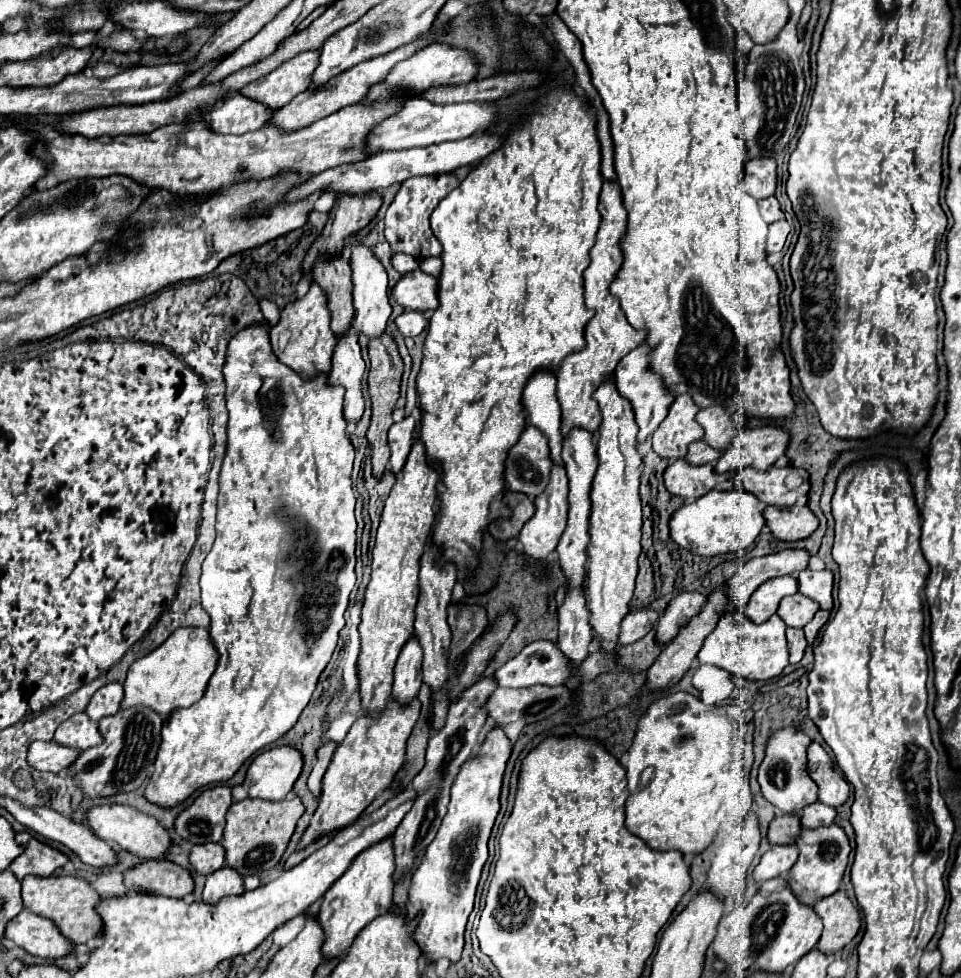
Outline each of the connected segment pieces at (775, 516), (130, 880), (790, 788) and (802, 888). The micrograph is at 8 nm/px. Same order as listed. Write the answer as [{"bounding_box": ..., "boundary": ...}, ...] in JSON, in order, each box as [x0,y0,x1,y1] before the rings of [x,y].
[{"bounding_box":[762,504,818,542],"boundary":[[[800,504],[792,508],[766,506],[762,514],[772,536],[784,542],[804,540],[818,528],[818,518],[810,512],[808,506],[800,506]]]},{"bounding_box":[124,860,194,898],"boundary":[[[146,860],[124,872],[124,886],[128,892],[152,892],[184,898],[192,892],[194,882],[190,870],[170,860]]]},{"bounding_box":[758,728,818,816],"boundary":[[[782,728],[768,740],[766,756],[758,770],[758,782],[762,788],[764,798],[774,804],[774,808],[780,814],[798,814],[802,816],[802,810],[818,800],[818,786],[812,782],[812,778],[806,772],[806,748],[810,746],[810,738],[796,730],[796,728]]]},{"bounding_box":[788,824,850,906],"boundary":[[[836,824],[828,828],[802,828],[800,836],[796,838],[796,846],[800,850],[798,862],[788,872],[788,884],[798,898],[798,902],[806,906],[814,906],[818,900],[834,894],[840,890],[840,882],[844,876],[844,870],[848,866],[848,854],[850,854],[850,842],[844,834],[844,830]]]}]

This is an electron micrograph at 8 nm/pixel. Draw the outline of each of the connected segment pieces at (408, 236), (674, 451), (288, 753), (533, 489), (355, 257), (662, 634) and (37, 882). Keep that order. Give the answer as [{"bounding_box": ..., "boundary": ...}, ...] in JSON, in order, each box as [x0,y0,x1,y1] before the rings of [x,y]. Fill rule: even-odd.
[{"bounding_box":[384,174,460,260],"boundary":[[[436,174],[436,176],[416,176],[406,182],[402,182],[394,202],[386,210],[384,222],[386,222],[386,240],[392,246],[392,252],[404,252],[418,260],[428,256],[440,256],[442,246],[434,238],[434,232],[430,230],[430,214],[438,206],[438,202],[452,192],[460,182],[452,174]]]},{"bounding_box":[652,394,704,460],"boundary":[[[682,394],[672,402],[668,416],[652,434],[652,450],[660,458],[668,460],[684,458],[688,444],[702,440],[704,430],[696,422],[698,410],[700,408],[692,402],[688,394]]]},{"bounding_box":[244,746,302,800],"boundary":[[[276,746],[258,754],[246,774],[244,788],[250,798],[284,800],[300,776],[302,756],[290,746]]]},{"bounding_box":[504,426,550,498],"boundary":[[[526,426],[504,462],[504,480],[508,490],[522,492],[530,498],[544,492],[550,474],[548,440],[534,426]]]},{"bounding_box":[350,244,392,338],"boundary":[[[356,244],[350,256],[352,264],[352,282],[354,282],[354,322],[360,322],[360,332],[364,336],[378,338],[386,332],[388,320],[392,316],[392,306],[388,300],[388,276],[384,266],[378,262],[378,258],[362,244]]]},{"bounding_box":[656,592,706,646],"boundary":[[[684,592],[684,594],[678,594],[676,598],[672,598],[668,602],[664,614],[658,620],[656,642],[660,646],[670,642],[678,634],[678,630],[684,624],[688,624],[688,620],[702,610],[704,602],[706,602],[706,596],[700,592]]]},{"bounding_box":[22,876,102,944],"boundary":[[[26,876],[22,880],[24,908],[50,918],[58,926],[58,930],[62,930],[62,936],[70,938],[74,944],[86,944],[100,932],[102,918],[94,910],[98,898],[98,892],[92,890],[86,880],[76,876]]]}]

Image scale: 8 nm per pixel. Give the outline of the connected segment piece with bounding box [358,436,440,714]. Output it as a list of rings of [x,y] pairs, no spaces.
[[[420,436],[414,438],[414,446],[402,468],[402,480],[396,480],[390,496],[384,504],[382,520],[376,534],[376,546],[372,550],[372,578],[366,588],[366,600],[362,606],[360,632],[360,696],[364,710],[376,714],[386,706],[392,694],[394,664],[404,642],[414,634],[414,608],[418,600],[418,566],[430,530],[436,522],[438,510],[438,464],[430,464],[426,448]]]

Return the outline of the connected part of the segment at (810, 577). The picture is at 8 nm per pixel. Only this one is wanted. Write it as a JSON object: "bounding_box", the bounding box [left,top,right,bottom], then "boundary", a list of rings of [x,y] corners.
{"bounding_box":[798,570,834,610],"boundary":[[[802,570],[798,576],[798,590],[804,596],[818,602],[822,610],[832,610],[832,606],[834,606],[832,580],[834,580],[834,576],[830,570],[822,570],[822,572]]]}

